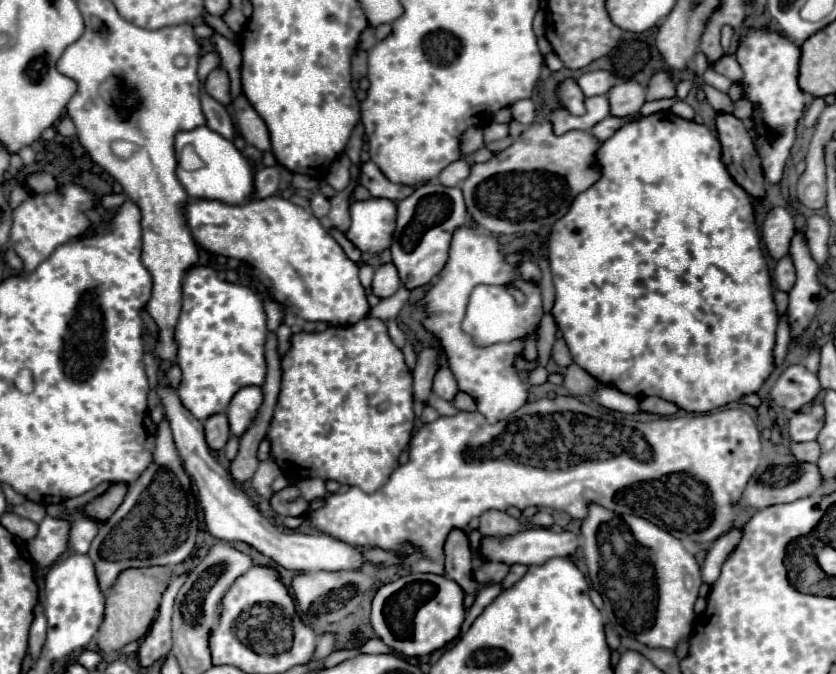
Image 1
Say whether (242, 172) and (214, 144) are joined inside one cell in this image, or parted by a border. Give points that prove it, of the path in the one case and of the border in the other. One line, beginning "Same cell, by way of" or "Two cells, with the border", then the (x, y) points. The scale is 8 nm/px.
Same cell, by way of (214, 148)

